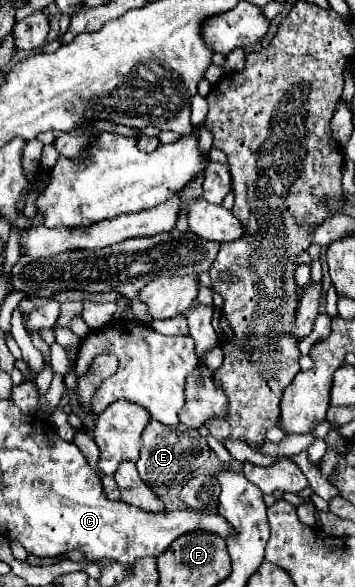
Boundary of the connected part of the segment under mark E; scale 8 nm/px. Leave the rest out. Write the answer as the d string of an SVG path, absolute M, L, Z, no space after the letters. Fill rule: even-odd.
M151 421L141 437L141 457L137 461L137 471L141 481L155 493L165 495L169 489L183 485L193 477L197 469L207 461L209 457L209 445L195 429L187 427L167 427L159 421Z

